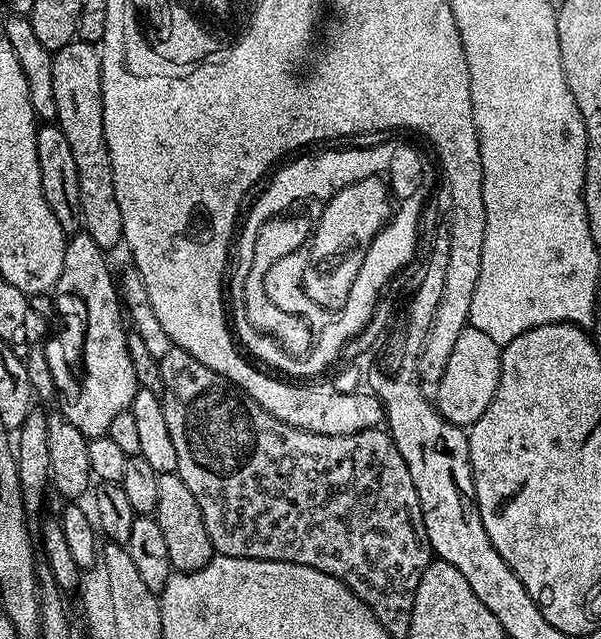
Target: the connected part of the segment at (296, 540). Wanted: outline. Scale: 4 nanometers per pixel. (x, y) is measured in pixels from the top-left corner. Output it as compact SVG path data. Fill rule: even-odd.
M172 346L169 352L158 360L158 367L160 383L164 386L162 402L166 413L166 425L170 428L170 438L174 441L174 449L178 453L175 472L180 475L198 501L202 521L205 522L206 533L209 534L210 547L215 554L235 559L261 559L310 565L322 573L330 573L330 577L338 577L338 581L342 581L347 587L358 579L374 579L374 601L414 601L418 581L422 581L422 573L428 568L429 563L433 562L434 552L428 540L410 469L406 469L406 461L402 453L398 453L398 445L394 445L387 430L371 427L349 435L327 435L310 433L306 429L286 425L278 421L278 417L266 413L266 409L258 405L258 401L251 399L246 392L238 390L233 383L226 381L226 377L214 373L214 369L206 369L202 361L194 361L194 357L190 357L190 353L186 353L181 347Z

